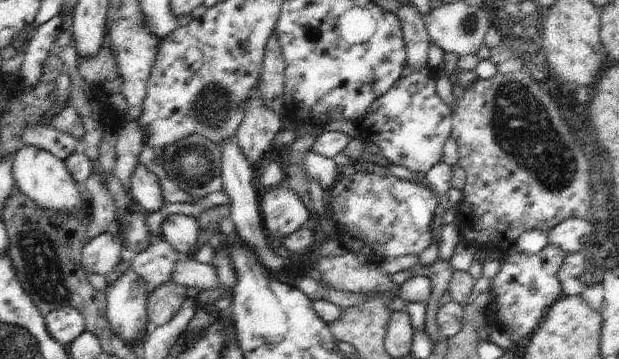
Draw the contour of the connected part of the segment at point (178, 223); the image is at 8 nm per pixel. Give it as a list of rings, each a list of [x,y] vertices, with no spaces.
[[[170,215],[162,221],[162,239],[178,251],[180,259],[192,259],[196,253],[196,241],[200,235],[200,227],[194,217],[184,215]]]

